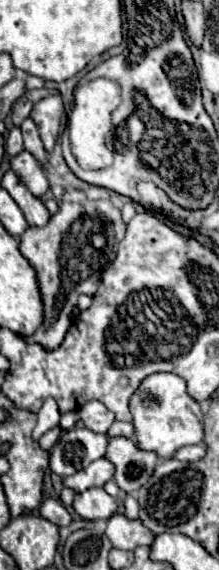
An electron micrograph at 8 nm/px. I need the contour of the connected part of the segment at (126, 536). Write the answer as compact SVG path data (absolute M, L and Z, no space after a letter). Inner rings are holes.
M113 514L107 520L105 536L111 540L113 548L135 550L137 546L149 546L155 534L147 530L139 520L127 520L123 514Z

